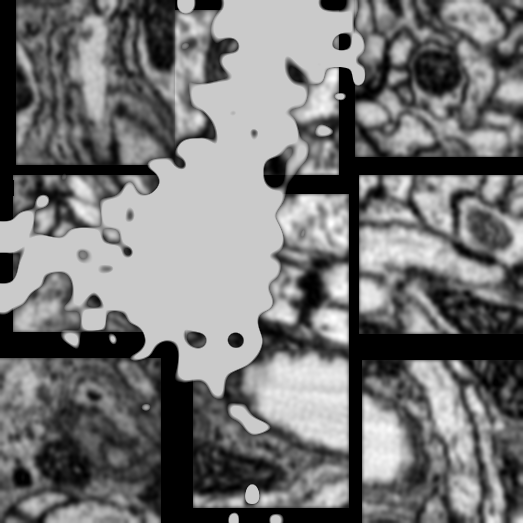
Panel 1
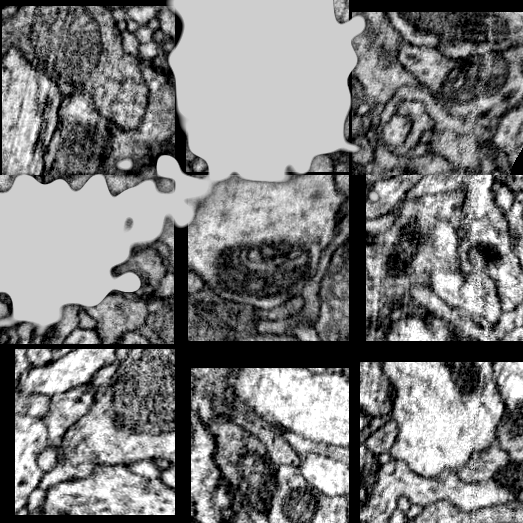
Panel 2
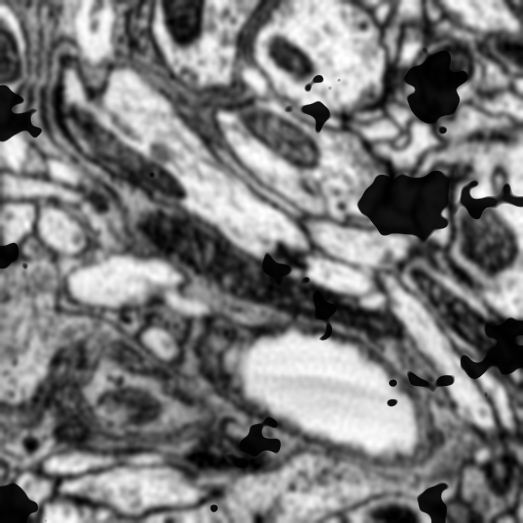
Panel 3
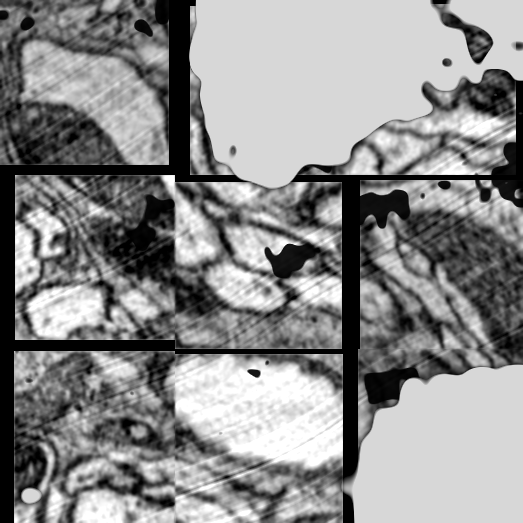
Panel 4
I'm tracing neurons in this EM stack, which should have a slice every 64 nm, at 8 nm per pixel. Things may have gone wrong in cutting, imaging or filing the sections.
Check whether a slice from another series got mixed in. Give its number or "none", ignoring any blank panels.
2

